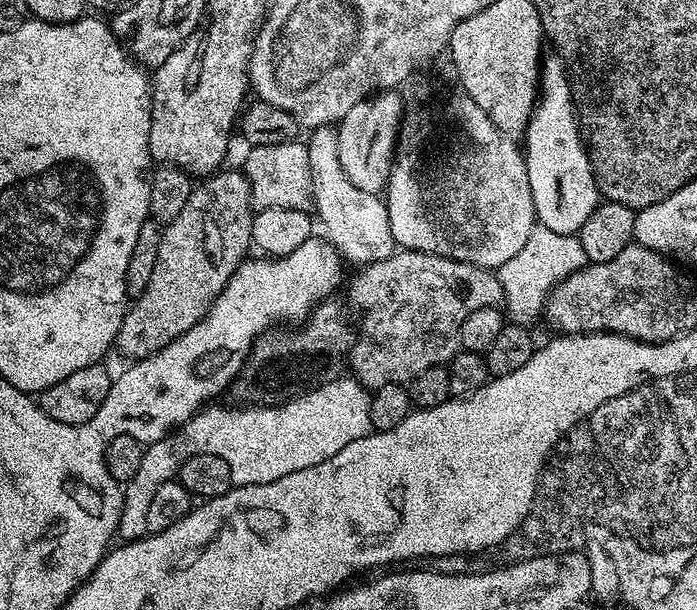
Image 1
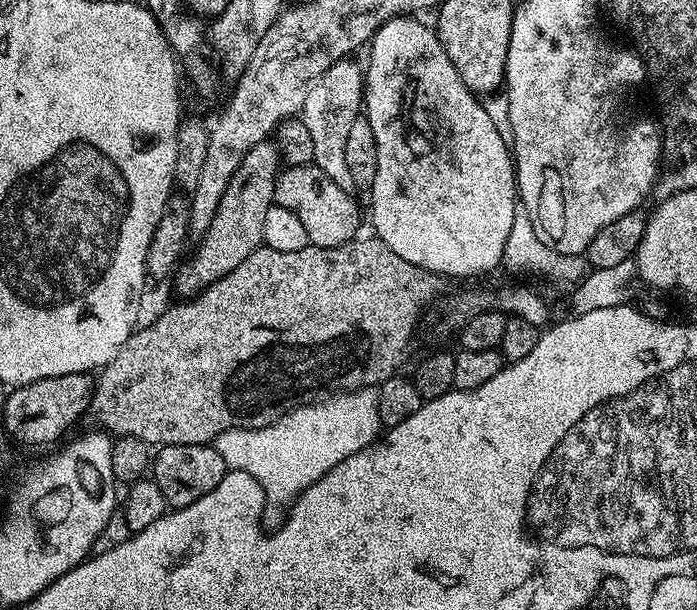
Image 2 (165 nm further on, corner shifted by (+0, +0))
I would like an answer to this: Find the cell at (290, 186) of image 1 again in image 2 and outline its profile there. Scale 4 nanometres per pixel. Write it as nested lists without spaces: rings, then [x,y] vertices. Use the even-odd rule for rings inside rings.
[[[315,164],[288,166],[276,178],[274,204],[277,208],[290,210],[306,226],[306,238],[313,248],[337,248],[348,240],[357,239],[360,228],[360,208],[349,189],[335,184]]]

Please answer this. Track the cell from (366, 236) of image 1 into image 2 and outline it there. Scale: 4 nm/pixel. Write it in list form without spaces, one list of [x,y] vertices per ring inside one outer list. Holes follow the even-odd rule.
[[[345,58],[334,62],[334,66],[330,66],[330,70],[326,70],[326,74],[322,74],[322,78],[310,86],[310,94],[306,94],[306,102],[299,114],[314,142],[312,163],[335,184],[345,186],[352,184],[350,166],[346,166],[346,137],[350,135],[350,122],[361,115],[364,102],[364,74],[361,65],[356,65],[354,61]]]

